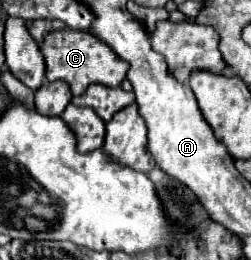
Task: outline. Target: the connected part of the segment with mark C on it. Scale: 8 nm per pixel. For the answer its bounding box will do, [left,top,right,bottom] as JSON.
[40,28,128,96]

